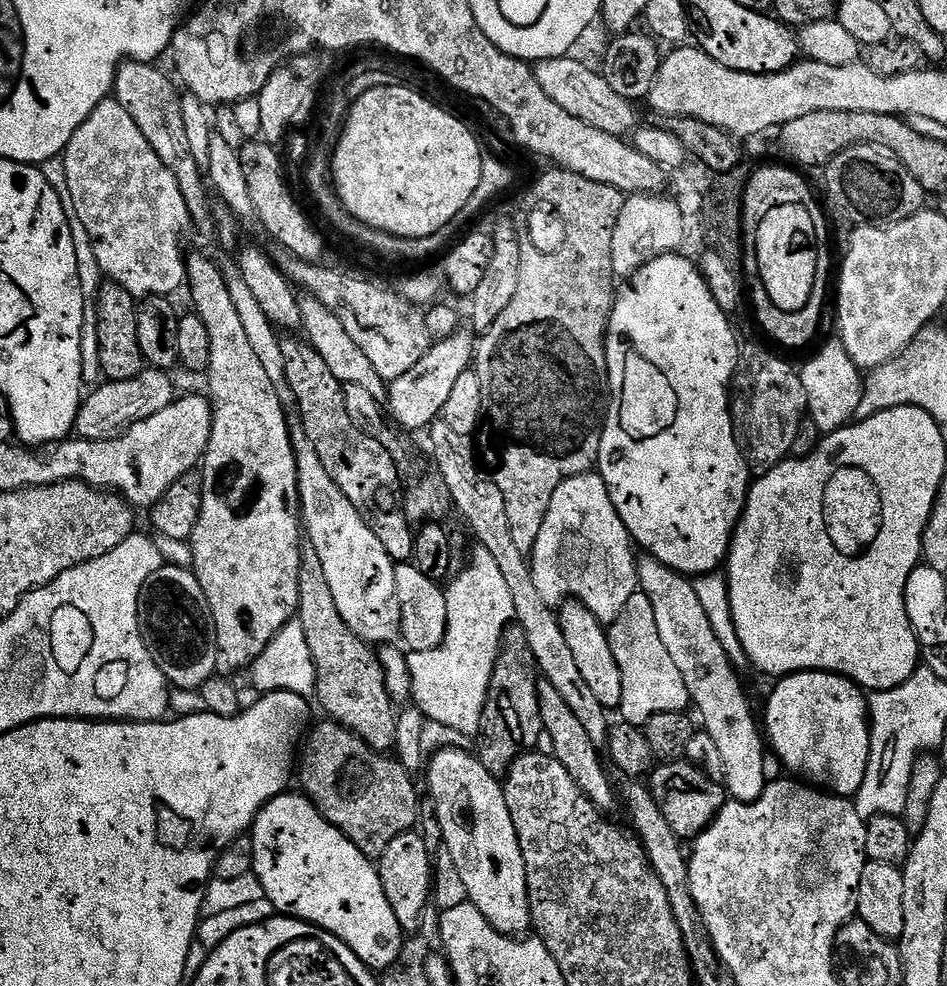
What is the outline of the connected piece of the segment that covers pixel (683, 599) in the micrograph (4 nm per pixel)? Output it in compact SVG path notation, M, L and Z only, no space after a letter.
M647 554L639 557L636 578L639 591L644 592L646 598L650 598L650 606L654 606L658 634L674 666L678 666L682 673L688 699L700 711L699 723L720 751L727 795L738 802L754 802L762 798L762 790L770 782L764 769L766 740L757 713L756 716L752 713L752 704L744 693L741 673L733 668L726 650L722 650L722 642L718 642L710 626L710 618L706 618L698 603L695 583Z

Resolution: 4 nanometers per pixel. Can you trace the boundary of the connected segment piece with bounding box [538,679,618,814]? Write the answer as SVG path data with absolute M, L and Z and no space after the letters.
M541 679L538 686L538 710L542 710L544 735L548 736L552 743L551 755L555 756L558 762L562 762L562 766L566 766L570 778L578 782L582 794L586 794L586 798L590 798L596 808L605 814L611 813L611 808L618 804L618 792L617 789L616 792L612 789L612 780L608 777L607 770L600 765L601 749L594 742L590 742L590 734L586 734L579 719L570 710L570 705L546 679Z

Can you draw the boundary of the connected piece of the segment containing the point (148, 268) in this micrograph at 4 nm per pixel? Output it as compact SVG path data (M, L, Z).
M116 99L103 100L94 110L94 114L90 114L90 118L86 118L86 122L82 122L82 126L78 126L74 138L70 138L70 142L63 150L62 159L66 166L66 186L70 186L70 198L74 202L74 210L76 211L74 219L82 222L82 226L86 226L86 231L89 232L90 238L94 242L94 258L98 258L101 273L111 283L122 286L128 293L137 298L171 297L172 292L178 291L179 288L181 291L188 279L184 235L187 234L188 228L193 227L192 215L186 206L186 198L182 198L182 190L178 190L178 178L174 178L174 174L170 174L170 170L166 170L162 158L158 158L158 154L154 154L154 146L150 146L150 142L146 142L146 137L142 135L142 130L138 130L134 118L130 118L130 114L126 114L126 110L122 110L122 106Z

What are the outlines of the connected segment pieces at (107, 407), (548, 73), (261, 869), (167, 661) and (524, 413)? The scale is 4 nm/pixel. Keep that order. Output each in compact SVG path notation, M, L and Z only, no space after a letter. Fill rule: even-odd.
M145 370L138 378L113 380L93 387L89 391L92 393L83 397L76 415L75 435L82 440L109 440L125 432L131 424L150 418L150 414L158 414L158 410L166 410L178 396L168 376L171 375L164 370Z
M559 56L549 60L537 60L534 64L534 71L538 78L538 86L566 114L574 114L586 126L594 126L594 130L606 130L606 134L624 138L636 131L638 121L636 121L637 105L631 100L622 98L622 94L614 94L610 82L606 82L603 74L594 70L586 70L581 63L571 61L568 56Z
M289 790L283 796L274 797L256 816L250 829L254 846L252 872L265 890L265 899L276 907L277 913L333 932L339 940L346 942L346 946L350 946L350 950L354 950L354 954L358 954L367 968L391 969L404 950L406 933L398 918L394 918L394 910L390 910L386 890L382 890L379 867L369 856L362 854L362 850L358 850L342 830L334 827L309 797L295 791Z
M165 564L163 568L154 570L154 574L146 578L146 586L142 586L138 618L142 638L154 662L158 662L158 670L162 670L172 688L198 690L217 675L216 631L210 606L191 568Z
M553 167L551 171L537 178L536 185L525 194L524 201L520 204L520 213L517 214L516 220L514 219L516 237L522 246L522 275L518 278L518 290L514 294L514 299L510 301L510 306L502 310L498 322L494 322L494 326L490 326L490 330L479 337L474 349L474 370L478 374L478 379L482 381L478 452L498 490L502 490L502 499L506 502L506 518L510 522L510 534L514 538L514 543L518 545L518 550L525 554L531 554L534 542L538 542L538 534L542 531L542 522L546 522L546 510L550 510L550 498L554 498L554 490L558 490L563 480L591 472L600 463L600 439L604 433L604 421L610 407L606 337L608 323L612 317L612 306L618 295L618 280L612 271L614 226L618 226L618 214L622 214L626 199L625 193L614 186L582 178L582 174L574 174L557 167Z

